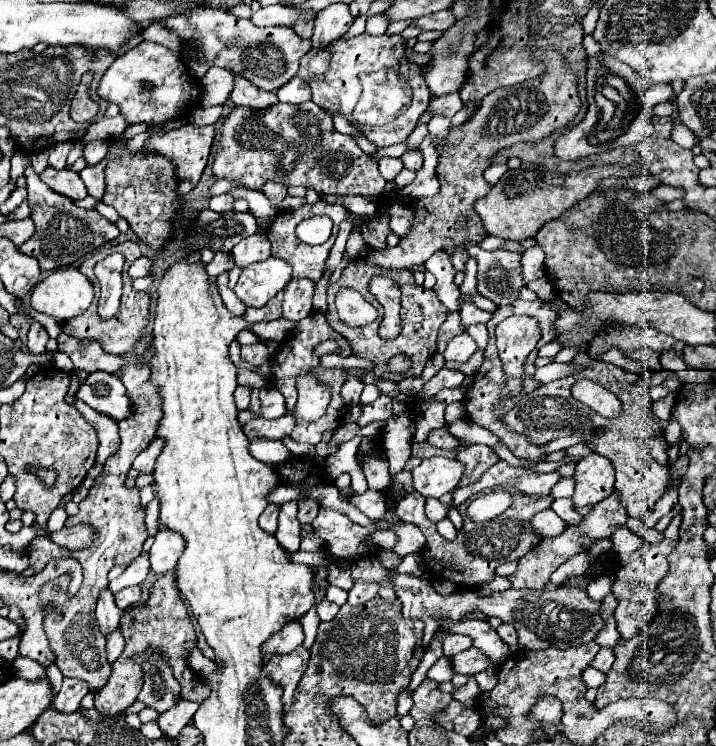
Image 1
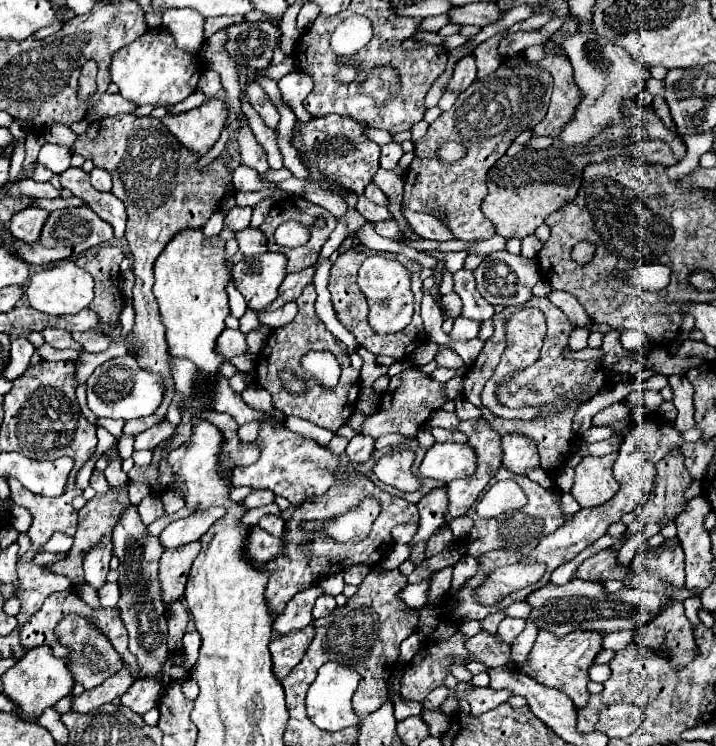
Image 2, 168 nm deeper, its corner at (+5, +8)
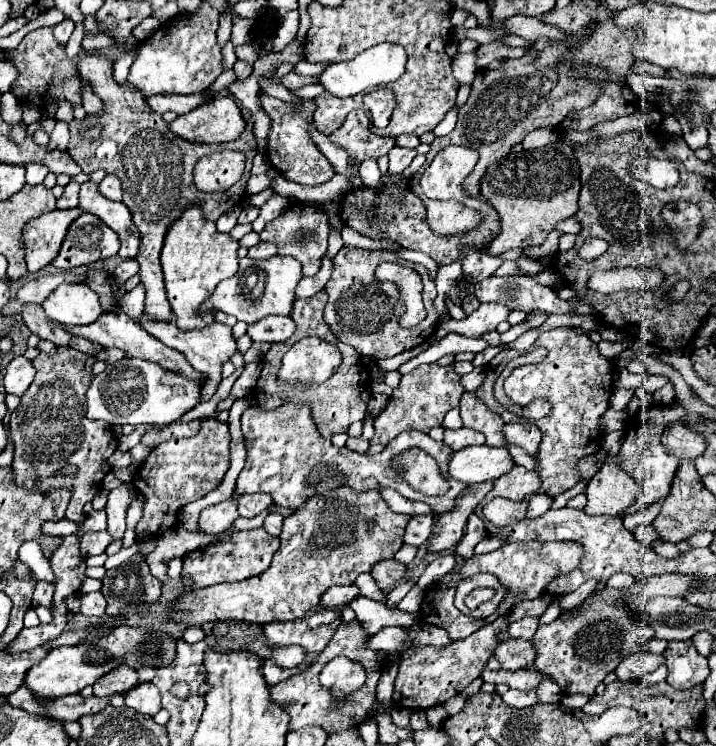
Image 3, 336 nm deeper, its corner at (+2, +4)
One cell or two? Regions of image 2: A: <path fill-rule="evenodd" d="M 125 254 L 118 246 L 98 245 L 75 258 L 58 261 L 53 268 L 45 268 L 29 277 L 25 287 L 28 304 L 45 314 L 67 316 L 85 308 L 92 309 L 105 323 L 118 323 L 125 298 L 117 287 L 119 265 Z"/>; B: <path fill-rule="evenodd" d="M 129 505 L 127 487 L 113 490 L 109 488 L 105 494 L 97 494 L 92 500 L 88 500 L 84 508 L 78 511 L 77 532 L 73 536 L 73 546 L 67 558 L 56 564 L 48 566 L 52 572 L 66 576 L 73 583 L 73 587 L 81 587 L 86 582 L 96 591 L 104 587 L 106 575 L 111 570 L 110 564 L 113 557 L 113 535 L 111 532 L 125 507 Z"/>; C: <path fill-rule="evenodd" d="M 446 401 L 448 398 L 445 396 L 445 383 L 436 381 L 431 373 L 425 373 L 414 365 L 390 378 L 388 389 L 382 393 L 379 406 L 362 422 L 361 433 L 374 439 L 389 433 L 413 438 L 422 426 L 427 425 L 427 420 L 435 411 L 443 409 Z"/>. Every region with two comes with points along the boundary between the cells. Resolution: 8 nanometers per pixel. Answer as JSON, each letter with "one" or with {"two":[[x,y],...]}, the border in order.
{"A":{"two":[[74,258],[74,262],[93,279],[93,297],[88,305],[89,307]]},"B":{"two":[[110,535],[103,536],[83,556],[82,569],[86,581]]},"C":"one"}

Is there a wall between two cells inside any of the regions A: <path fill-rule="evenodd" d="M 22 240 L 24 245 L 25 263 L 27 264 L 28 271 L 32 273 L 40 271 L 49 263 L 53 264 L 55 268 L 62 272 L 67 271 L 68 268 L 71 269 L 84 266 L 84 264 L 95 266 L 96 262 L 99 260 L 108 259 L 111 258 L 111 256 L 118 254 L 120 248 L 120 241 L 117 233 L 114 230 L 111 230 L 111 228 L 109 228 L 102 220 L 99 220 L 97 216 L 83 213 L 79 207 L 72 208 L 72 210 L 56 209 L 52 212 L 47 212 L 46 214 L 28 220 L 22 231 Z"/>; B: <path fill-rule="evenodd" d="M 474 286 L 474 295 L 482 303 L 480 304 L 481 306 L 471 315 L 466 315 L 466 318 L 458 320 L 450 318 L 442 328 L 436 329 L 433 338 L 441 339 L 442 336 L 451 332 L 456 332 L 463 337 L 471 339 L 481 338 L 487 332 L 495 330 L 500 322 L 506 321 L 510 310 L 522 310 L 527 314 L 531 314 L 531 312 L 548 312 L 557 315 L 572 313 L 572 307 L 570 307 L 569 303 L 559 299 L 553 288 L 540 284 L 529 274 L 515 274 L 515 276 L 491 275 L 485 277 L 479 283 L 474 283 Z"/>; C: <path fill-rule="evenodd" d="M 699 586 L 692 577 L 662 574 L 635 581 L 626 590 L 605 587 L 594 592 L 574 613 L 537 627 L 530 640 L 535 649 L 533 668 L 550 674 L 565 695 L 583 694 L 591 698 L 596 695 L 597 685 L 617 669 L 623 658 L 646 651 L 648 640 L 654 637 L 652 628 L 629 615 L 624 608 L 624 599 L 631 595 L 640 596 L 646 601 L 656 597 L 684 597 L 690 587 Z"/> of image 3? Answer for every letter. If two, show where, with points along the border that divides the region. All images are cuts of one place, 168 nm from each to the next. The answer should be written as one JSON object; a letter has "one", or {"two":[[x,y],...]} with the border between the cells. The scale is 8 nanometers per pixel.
{"A":{"two":[[84,213],[81,213],[68,226],[58,252],[51,262]]},"B":{"two":[[482,303],[503,303],[510,309]]},"C":"one"}

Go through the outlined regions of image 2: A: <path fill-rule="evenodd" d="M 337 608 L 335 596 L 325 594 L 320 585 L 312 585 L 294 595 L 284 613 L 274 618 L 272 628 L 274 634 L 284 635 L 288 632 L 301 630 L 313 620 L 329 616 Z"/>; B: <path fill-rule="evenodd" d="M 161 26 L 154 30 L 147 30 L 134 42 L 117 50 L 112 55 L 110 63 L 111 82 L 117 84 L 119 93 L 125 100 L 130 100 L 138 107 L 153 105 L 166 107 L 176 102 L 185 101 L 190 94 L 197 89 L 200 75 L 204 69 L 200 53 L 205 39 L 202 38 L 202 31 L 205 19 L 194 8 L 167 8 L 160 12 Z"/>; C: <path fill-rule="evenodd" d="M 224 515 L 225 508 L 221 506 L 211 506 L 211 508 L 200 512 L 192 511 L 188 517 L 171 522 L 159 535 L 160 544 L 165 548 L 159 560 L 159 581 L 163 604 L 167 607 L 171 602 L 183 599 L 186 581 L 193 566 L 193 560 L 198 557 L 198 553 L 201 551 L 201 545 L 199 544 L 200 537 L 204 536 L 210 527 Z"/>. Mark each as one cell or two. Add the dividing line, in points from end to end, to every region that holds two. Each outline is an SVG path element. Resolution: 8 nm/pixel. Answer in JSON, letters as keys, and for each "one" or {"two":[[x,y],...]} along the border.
{"A":{"two":[[324,594],[312,606],[311,615],[313,619]]},"B":{"two":[[161,26],[171,34],[175,43],[183,50],[188,53],[199,54]]},"C":{"two":[[198,541],[194,540],[177,547],[165,549]]}}

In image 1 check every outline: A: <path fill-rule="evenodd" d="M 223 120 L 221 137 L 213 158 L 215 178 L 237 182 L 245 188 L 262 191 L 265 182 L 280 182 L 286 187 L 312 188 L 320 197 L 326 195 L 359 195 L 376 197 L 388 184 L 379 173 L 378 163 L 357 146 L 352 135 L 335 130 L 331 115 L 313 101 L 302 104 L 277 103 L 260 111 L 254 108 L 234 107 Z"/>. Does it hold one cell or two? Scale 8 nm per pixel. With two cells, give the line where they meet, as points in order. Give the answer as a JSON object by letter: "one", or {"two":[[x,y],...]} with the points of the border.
{"A":"one"}

